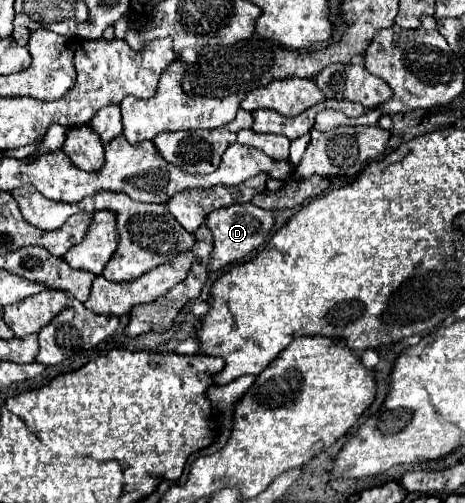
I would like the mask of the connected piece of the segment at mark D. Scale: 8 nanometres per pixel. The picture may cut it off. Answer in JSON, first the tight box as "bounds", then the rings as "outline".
{"bounds":[206,203,274,271],"outline":[[[242,203],[242,205],[230,205],[224,209],[212,211],[206,217],[206,223],[214,235],[214,251],[212,251],[212,259],[208,263],[208,269],[220,271],[232,263],[238,263],[250,251],[254,251],[258,245],[264,243],[266,235],[270,233],[270,229],[274,225],[274,215],[272,215],[272,211],[264,211],[264,209],[254,207],[250,203]]]}

